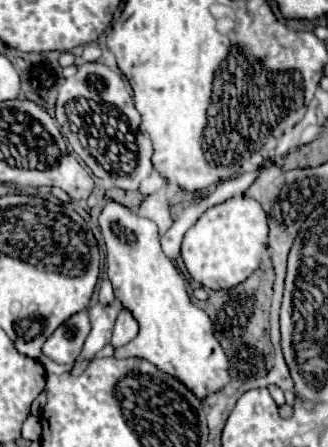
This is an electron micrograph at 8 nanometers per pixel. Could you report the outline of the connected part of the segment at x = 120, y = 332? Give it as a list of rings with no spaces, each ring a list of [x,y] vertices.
[[[122,308],[118,318],[116,318],[116,324],[114,324],[114,334],[112,334],[112,346],[118,348],[118,346],[124,346],[128,344],[130,340],[134,340],[138,334],[138,322],[134,320],[132,312]]]

